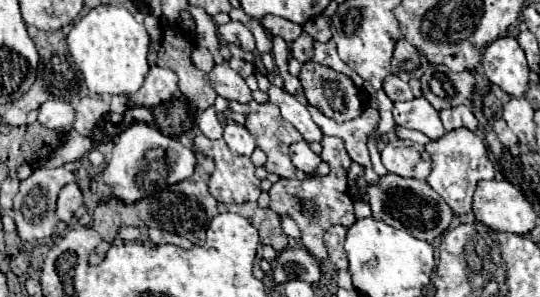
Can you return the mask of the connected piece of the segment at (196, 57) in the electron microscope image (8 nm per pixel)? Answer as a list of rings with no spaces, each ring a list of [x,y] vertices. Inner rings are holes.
[[[200,45],[194,46],[191,59],[193,64],[205,73],[209,73],[214,67],[213,56],[207,48]]]

